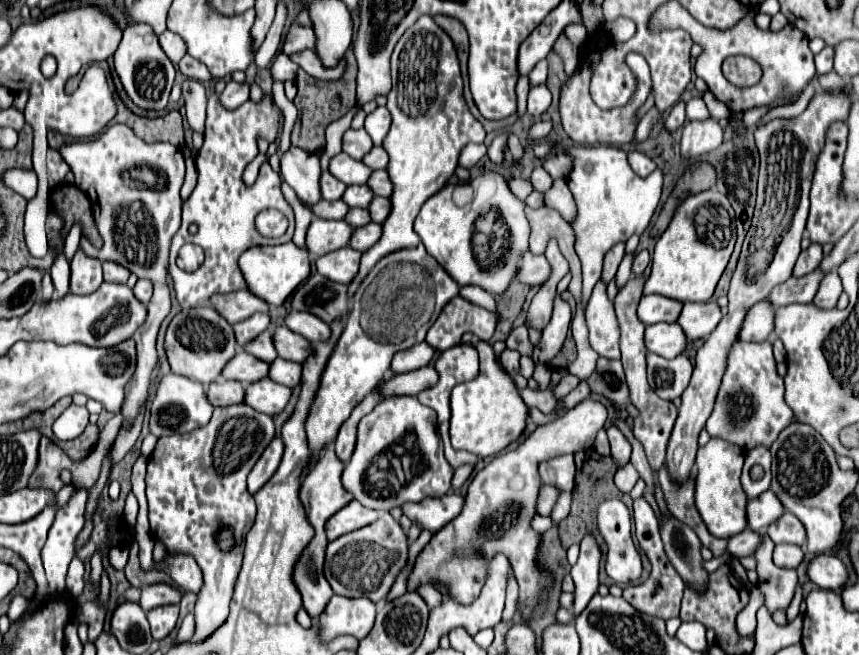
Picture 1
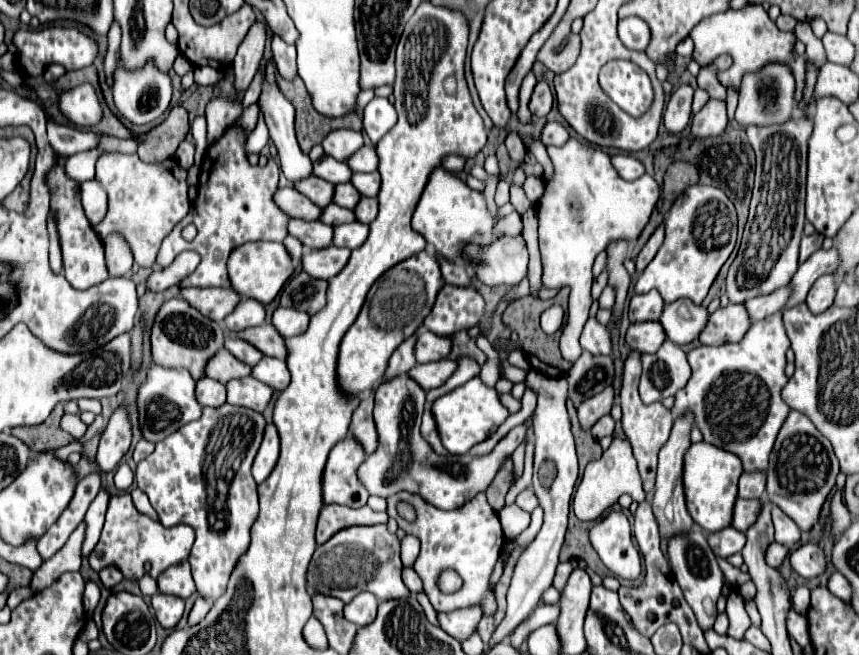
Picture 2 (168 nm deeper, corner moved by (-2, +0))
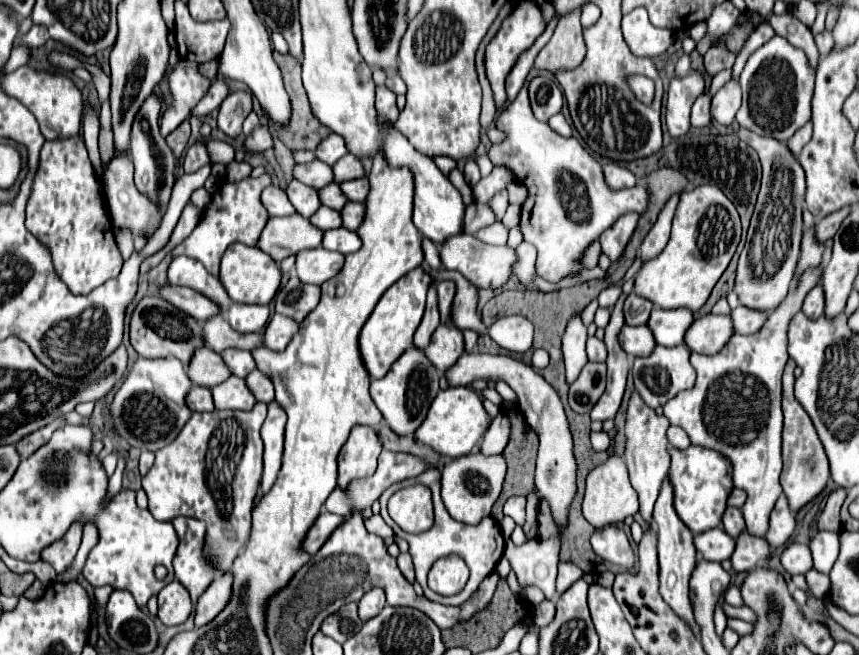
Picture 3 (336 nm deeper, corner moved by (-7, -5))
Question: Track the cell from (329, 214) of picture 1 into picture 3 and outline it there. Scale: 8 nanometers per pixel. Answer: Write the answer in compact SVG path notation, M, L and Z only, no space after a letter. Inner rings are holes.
M268 186L262 192L262 204L266 206L270 216L290 216L290 214L296 214L294 206L290 206L290 200L286 198L286 192L280 186Z

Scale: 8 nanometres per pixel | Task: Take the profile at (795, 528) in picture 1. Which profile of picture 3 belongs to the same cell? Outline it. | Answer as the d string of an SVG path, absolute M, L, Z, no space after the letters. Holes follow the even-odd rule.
M780 496L774 510L772 510L772 514L770 514L770 530L766 534L766 540L770 542L772 548L784 546L792 538L794 530L796 530L794 514L788 508L786 496Z

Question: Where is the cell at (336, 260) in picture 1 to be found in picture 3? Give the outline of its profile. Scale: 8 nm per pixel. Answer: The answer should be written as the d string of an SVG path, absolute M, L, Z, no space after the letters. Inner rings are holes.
M326 248L302 250L296 254L296 272L302 282L322 286L326 280L334 278L338 270L342 270L342 262L342 254L330 252Z

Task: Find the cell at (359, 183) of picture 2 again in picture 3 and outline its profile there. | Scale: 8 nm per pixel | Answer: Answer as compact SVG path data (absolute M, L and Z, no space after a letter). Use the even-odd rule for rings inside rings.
M356 178L356 180L348 180L348 182L342 182L340 184L342 192L352 200L352 202L364 202L368 190L370 190L370 184L366 182L366 178Z

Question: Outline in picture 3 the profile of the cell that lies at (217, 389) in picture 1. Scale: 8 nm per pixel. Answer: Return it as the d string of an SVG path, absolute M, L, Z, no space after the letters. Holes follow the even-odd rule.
M192 386L192 390L186 396L186 402L194 412L212 412L216 408L210 390L204 386Z

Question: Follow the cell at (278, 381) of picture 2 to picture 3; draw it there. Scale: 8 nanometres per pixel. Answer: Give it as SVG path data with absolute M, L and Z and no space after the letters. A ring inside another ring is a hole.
M252 370L246 376L246 384L250 386L252 394L260 400L260 402L272 402L274 400L274 384L270 382L270 378L266 378L266 374L262 374L260 370Z

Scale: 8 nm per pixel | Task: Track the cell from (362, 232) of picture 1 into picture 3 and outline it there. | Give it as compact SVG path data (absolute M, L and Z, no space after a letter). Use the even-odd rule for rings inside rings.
M336 228L336 230L326 230L324 232L324 242L322 246L326 250L336 250L340 254L352 254L358 252L362 246L362 240L358 238L356 232L346 230L346 228Z

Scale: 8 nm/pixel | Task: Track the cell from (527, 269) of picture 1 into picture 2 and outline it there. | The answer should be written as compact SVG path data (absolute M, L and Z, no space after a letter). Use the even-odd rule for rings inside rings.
M521 235L517 237L501 237L489 245L463 245L461 247L461 255L467 263L467 267L473 269L473 275L489 285L489 287L495 287L495 285L517 285L525 275L527 275L527 261L529 261L529 255L527 255L527 247L525 247L525 241Z

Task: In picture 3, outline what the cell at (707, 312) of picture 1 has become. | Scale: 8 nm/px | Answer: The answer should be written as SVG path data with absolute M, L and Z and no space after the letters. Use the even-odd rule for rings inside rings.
M654 308L648 320L650 330L660 346L678 346L684 344L684 334L694 322L690 310L662 310Z

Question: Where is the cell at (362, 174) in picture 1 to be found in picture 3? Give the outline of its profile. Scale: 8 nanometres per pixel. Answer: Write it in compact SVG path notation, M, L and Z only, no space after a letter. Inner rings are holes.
M314 160L310 164L298 164L294 168L294 178L300 180L302 184L306 184L306 186L312 186L312 188L320 190L326 184L332 184L334 182L334 172L324 162Z

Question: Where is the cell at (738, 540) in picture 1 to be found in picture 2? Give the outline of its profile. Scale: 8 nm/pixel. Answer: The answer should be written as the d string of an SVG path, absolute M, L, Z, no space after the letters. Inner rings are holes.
M733 527L715 531L715 533L707 533L707 543L713 549L713 553L717 557L729 557L733 553L739 553L745 545L745 535Z

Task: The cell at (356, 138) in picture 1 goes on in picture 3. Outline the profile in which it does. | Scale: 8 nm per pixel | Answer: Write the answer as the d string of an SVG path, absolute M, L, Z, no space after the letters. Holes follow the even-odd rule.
M330 134L330 136L322 142L322 146L316 148L314 154L316 154L318 160L326 162L328 166L334 166L334 162L338 162L338 158L342 158L342 156L348 154L348 150L346 150L346 140L344 140L342 136L338 136L338 134Z

